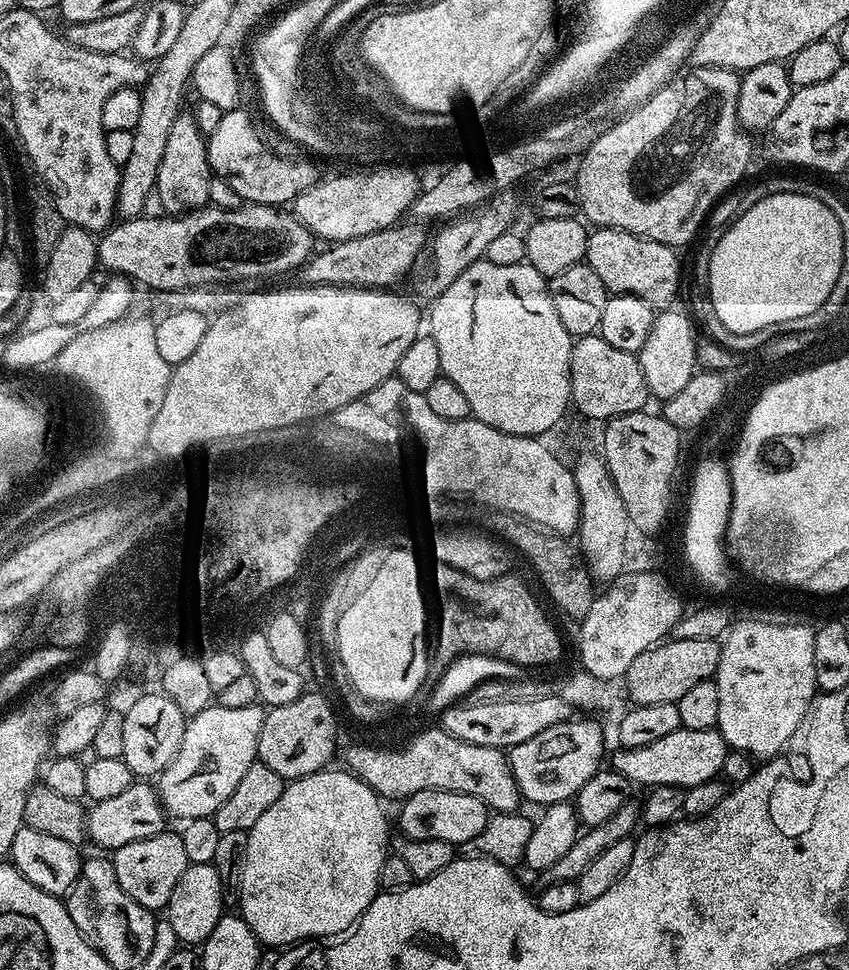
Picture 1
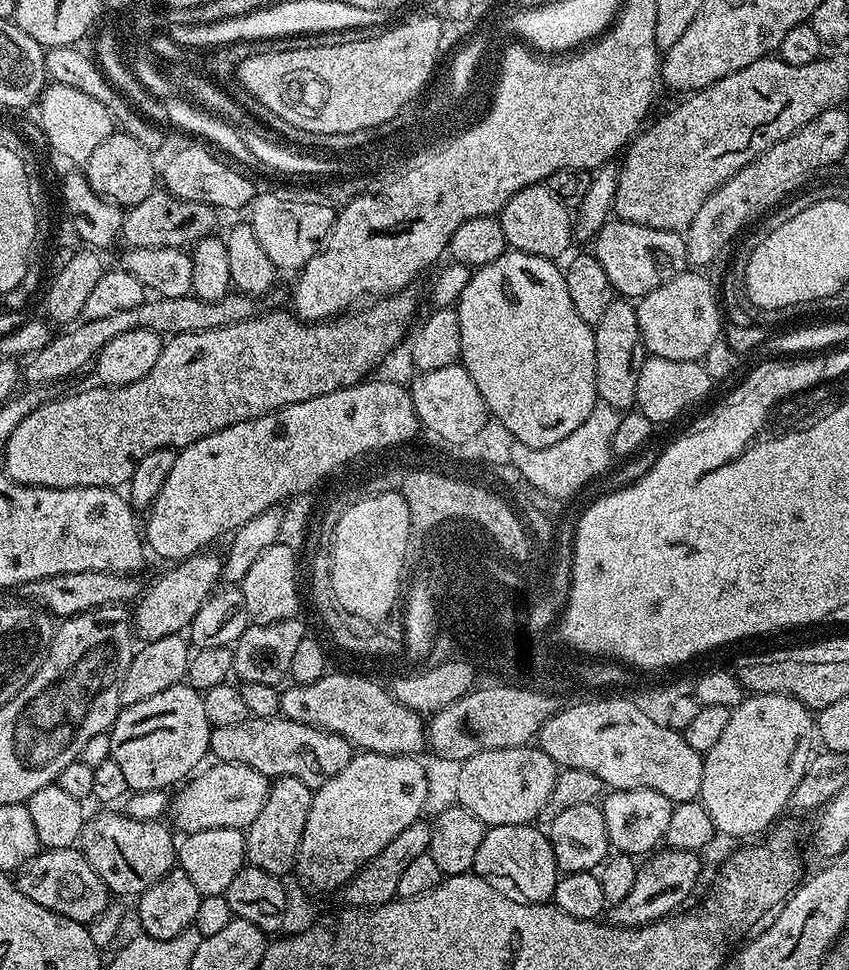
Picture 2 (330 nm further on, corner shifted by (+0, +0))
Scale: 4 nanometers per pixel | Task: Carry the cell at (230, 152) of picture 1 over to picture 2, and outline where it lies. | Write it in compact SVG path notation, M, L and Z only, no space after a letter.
M180 148L165 164L162 164L162 184L167 191L178 198L210 204L217 210L223 208L244 208L251 205L258 188L254 186L236 168L223 164L215 151L207 152L204 148Z

